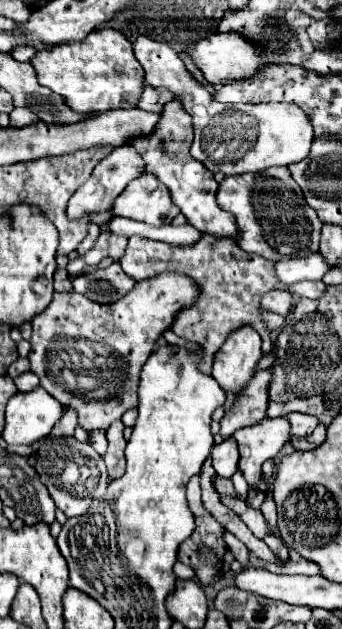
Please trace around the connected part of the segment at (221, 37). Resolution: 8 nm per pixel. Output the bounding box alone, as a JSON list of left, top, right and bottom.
[186,32,262,84]

